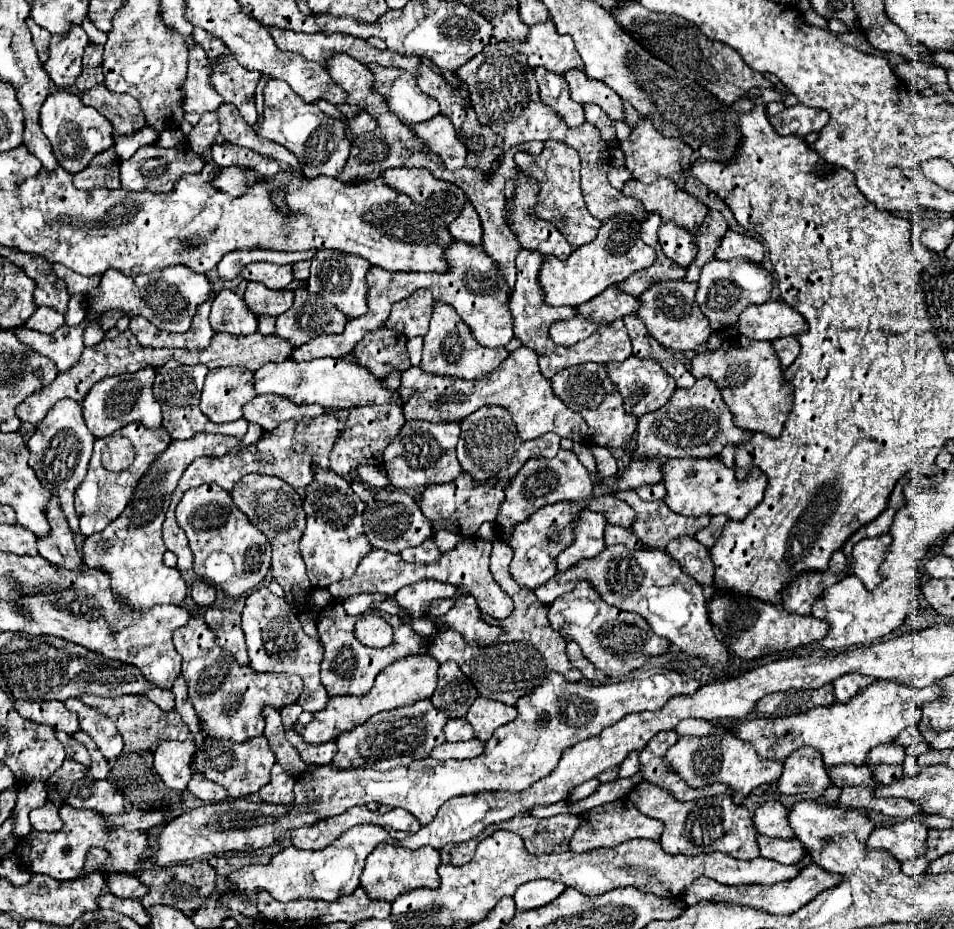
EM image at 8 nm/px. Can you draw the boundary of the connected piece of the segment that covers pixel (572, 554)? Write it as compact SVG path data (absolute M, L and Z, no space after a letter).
M581 508L577 520L573 522L575 540L557 556L557 570L563 572L581 558L593 558L599 552L603 552L605 528L607 528L607 518L603 514L591 512L589 508Z

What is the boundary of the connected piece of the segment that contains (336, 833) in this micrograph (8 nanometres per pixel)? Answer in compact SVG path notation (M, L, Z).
M367 806L351 808L343 812L341 816L331 816L325 820L319 820L313 826L301 826L291 832L293 846L299 850L323 850L325 846L333 844L343 832L357 824L379 824L379 826L391 826L397 824L399 810L391 810L389 814L377 814L371 812Z

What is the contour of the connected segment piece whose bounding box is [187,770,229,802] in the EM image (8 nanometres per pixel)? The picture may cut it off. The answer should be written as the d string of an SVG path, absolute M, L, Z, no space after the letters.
M197 770L193 772L187 790L189 790L191 794L195 794L197 798L201 798L203 802L221 802L221 800L225 800L225 798L229 796L227 790L223 790L223 788L221 788L219 784L215 784L215 782L207 780L207 778L205 778L203 774L199 774Z

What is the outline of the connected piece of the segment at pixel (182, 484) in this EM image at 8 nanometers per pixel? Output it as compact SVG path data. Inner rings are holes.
M323 412L317 418L305 418L299 422L285 422L281 426L277 426L275 430L265 432L257 444L251 444L245 448L237 446L231 452L227 452L223 458L195 458L187 466L187 470L183 472L183 476L173 492L173 498L171 498L171 504L167 510L167 520L163 524L163 542L165 542L167 550L171 550L177 556L177 570L189 570L193 564L193 554L189 550L187 536L175 522L175 508L177 508L181 496L189 488L201 486L205 482L215 482L223 490L231 492L231 488L239 482L239 476L245 476L251 472L279 476L287 484L291 484L295 490L305 488L313 478L313 466L329 470L329 454L331 454L331 448L335 446L335 440L339 438L339 432L341 432L339 418L333 412Z

